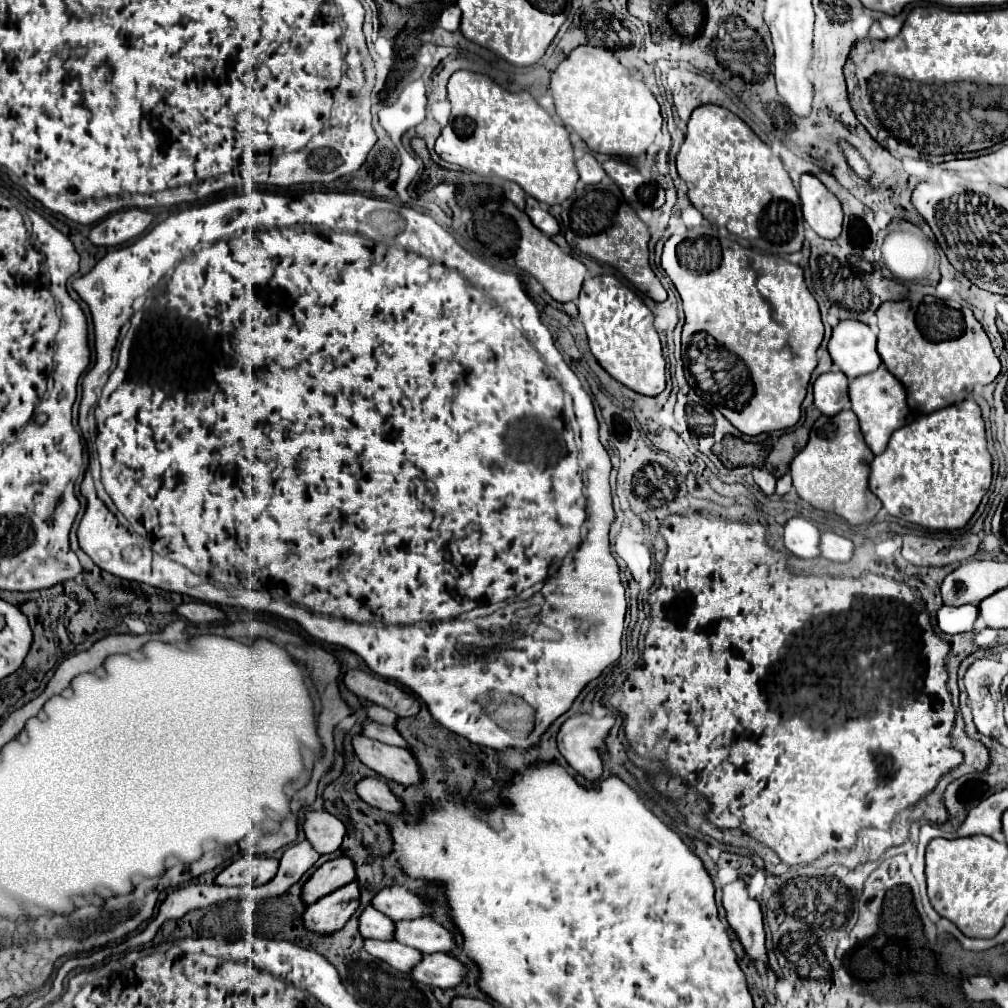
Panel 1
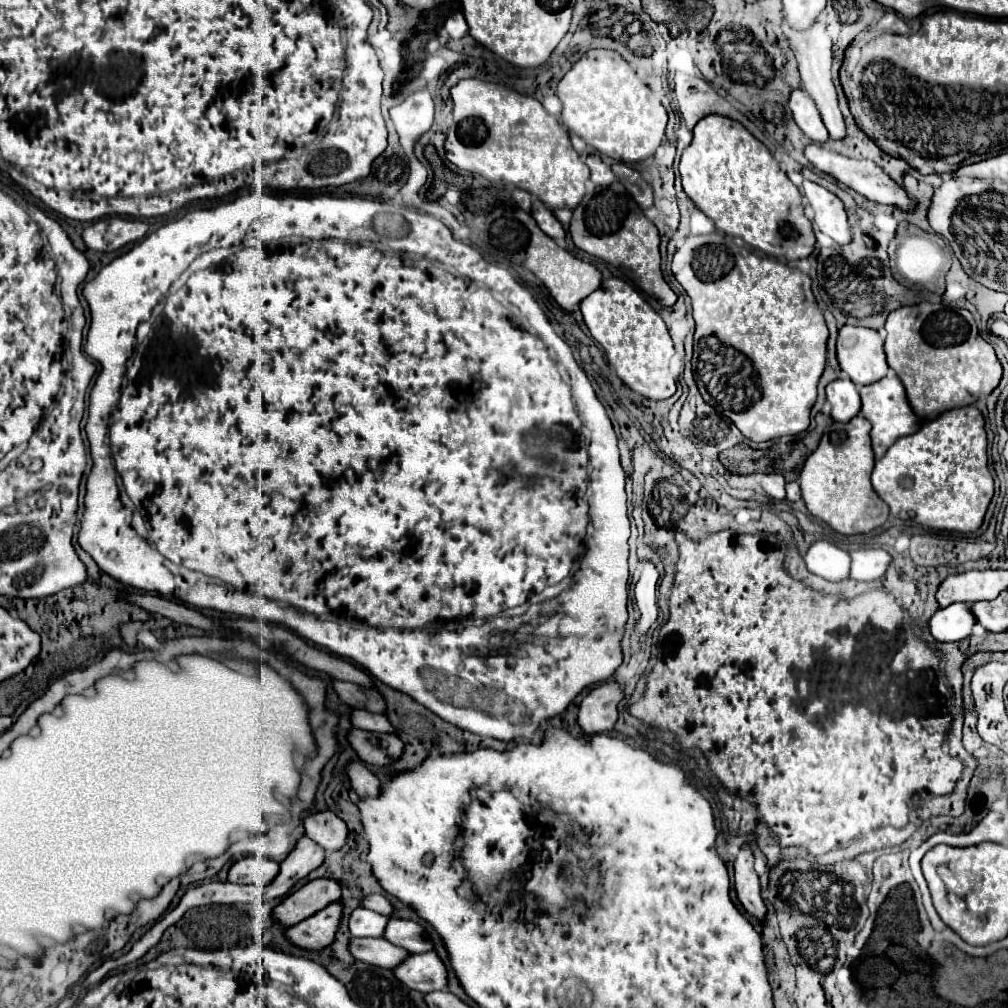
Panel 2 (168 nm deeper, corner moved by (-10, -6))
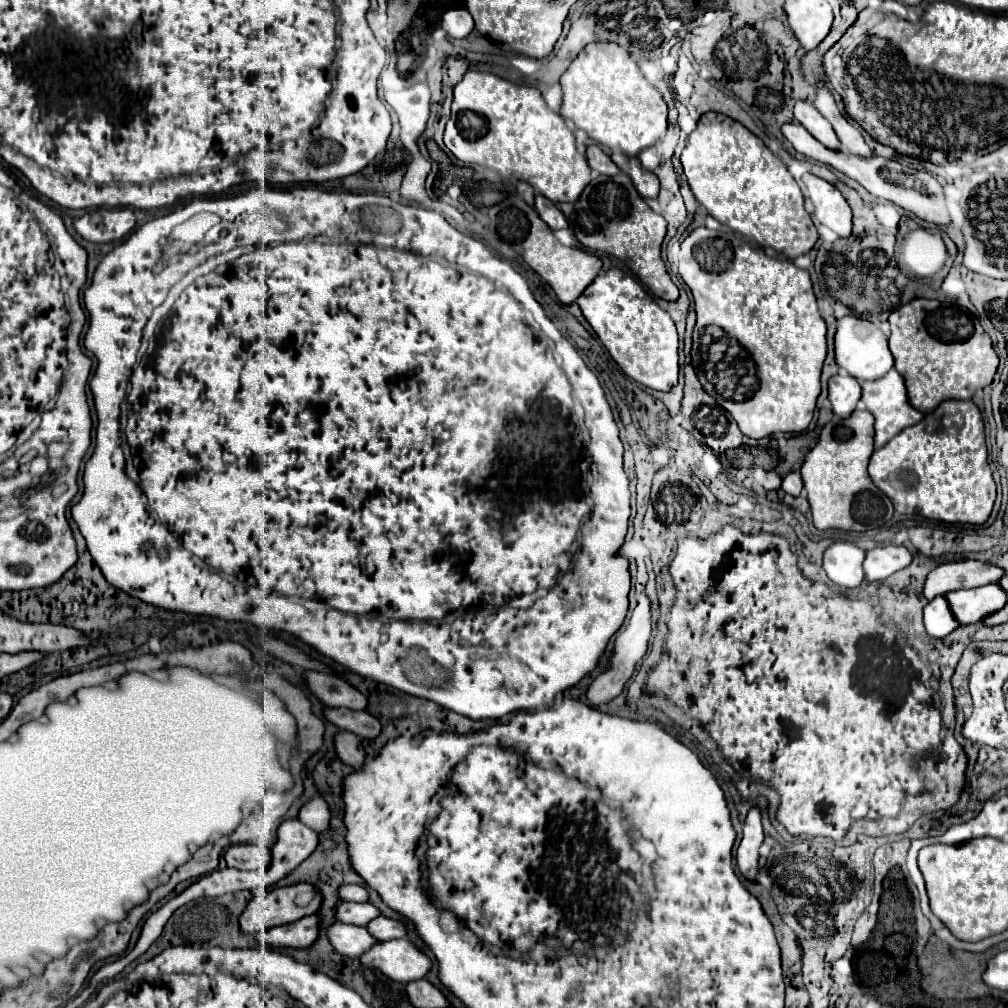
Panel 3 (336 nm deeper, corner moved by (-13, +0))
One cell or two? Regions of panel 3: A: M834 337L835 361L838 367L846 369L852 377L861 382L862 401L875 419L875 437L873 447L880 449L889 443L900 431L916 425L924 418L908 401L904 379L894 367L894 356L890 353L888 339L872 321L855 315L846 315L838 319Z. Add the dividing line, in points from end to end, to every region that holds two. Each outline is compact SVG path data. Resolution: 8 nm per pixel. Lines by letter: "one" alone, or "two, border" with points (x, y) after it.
A: two, border (891, 369), (878, 378), (861, 382)

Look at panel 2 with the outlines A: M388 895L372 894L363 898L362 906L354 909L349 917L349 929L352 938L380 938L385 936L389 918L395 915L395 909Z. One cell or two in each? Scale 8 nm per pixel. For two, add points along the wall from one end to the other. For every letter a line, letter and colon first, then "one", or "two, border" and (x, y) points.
A: two, border (362, 906), (374, 912), (384, 914), (388, 918)

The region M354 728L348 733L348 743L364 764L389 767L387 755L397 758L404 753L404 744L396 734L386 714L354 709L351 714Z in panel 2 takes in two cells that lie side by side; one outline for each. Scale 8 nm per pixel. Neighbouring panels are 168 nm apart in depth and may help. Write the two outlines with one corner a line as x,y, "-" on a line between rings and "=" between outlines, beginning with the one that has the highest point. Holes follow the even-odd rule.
354,709
350,719
354,728
372,733
394,734
394,727
387,719
386,714
372,714
363,709
=
353,728
348,733
348,743
364,764
389,767
387,755
397,758
404,753
404,744
396,734
372,733

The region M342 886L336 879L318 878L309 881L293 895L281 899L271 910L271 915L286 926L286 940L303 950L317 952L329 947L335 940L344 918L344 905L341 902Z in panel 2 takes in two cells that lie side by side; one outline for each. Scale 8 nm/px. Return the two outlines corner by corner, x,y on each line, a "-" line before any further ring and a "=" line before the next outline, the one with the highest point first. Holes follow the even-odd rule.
336,879
310,880
293,895
282,898
270,914
284,926
293,926
325,909
330,903
340,901
341,895
342,886
=
341,900
334,901
308,919
288,926
286,940
303,950
317,952
325,949
333,944
342,918
344,918
344,905

